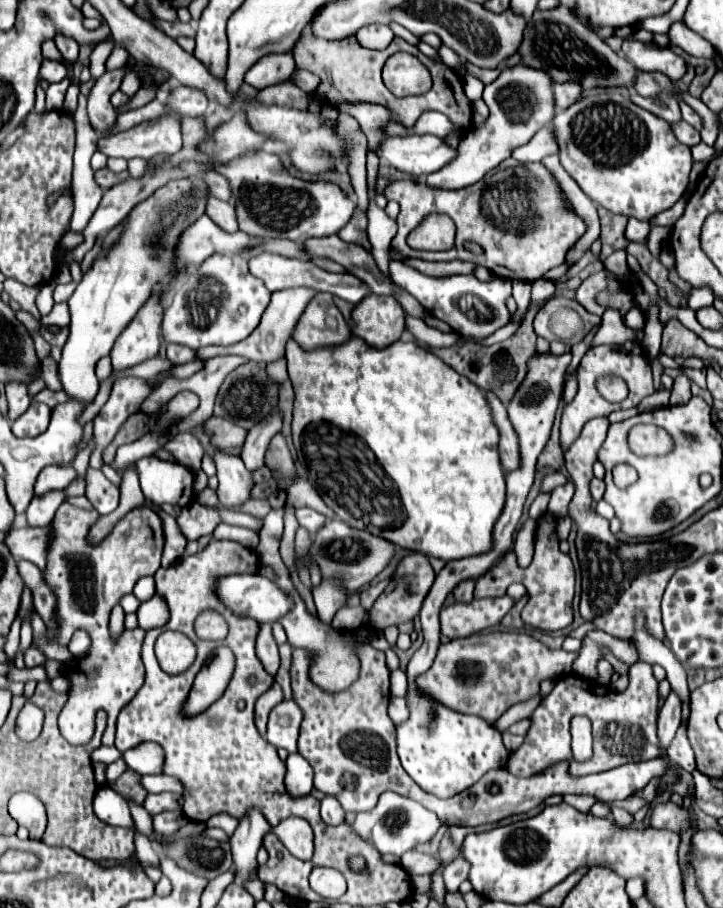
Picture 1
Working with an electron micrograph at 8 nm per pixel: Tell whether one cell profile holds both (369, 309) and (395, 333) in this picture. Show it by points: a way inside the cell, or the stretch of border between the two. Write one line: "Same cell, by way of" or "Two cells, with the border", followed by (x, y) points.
Same cell, by way of (382, 327)

